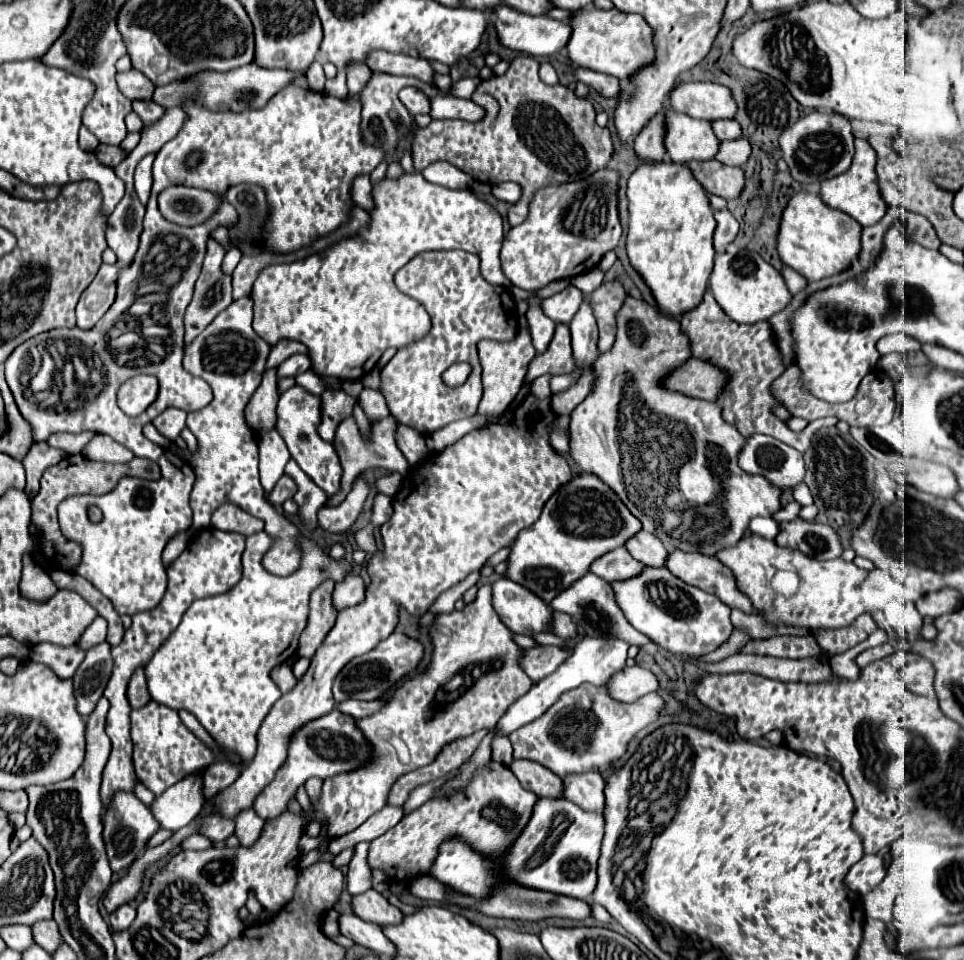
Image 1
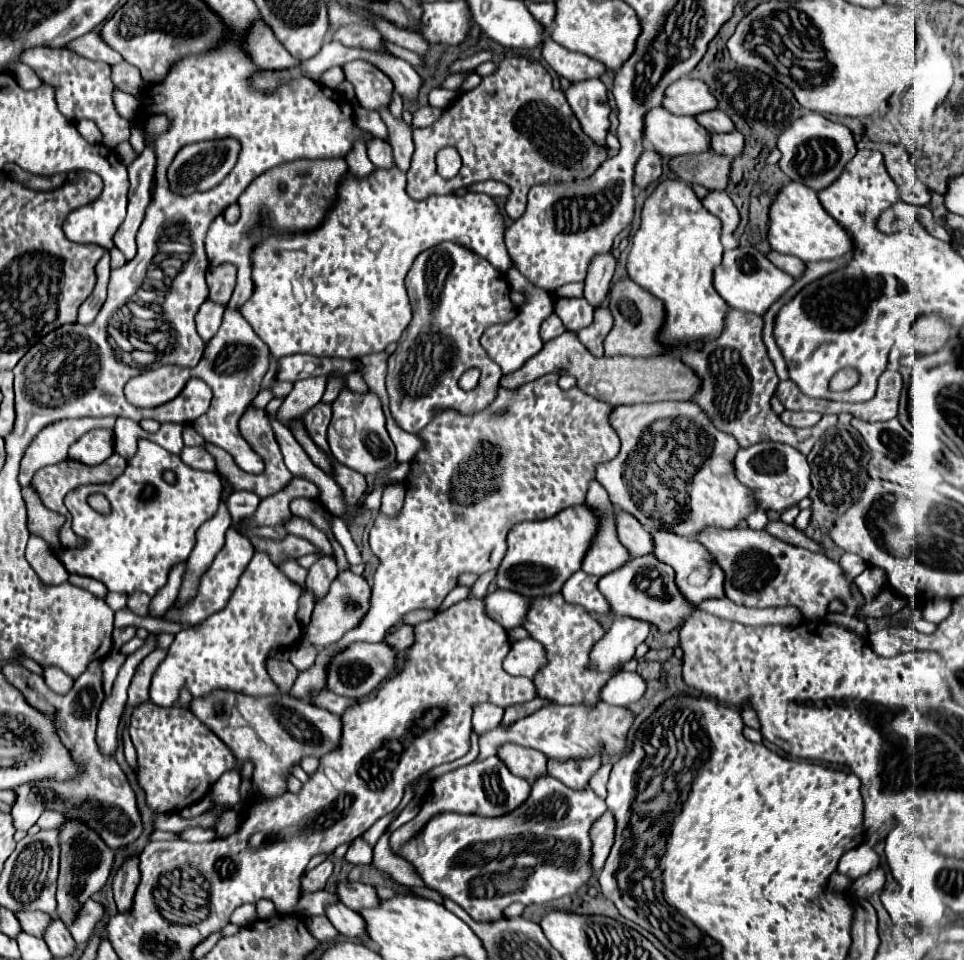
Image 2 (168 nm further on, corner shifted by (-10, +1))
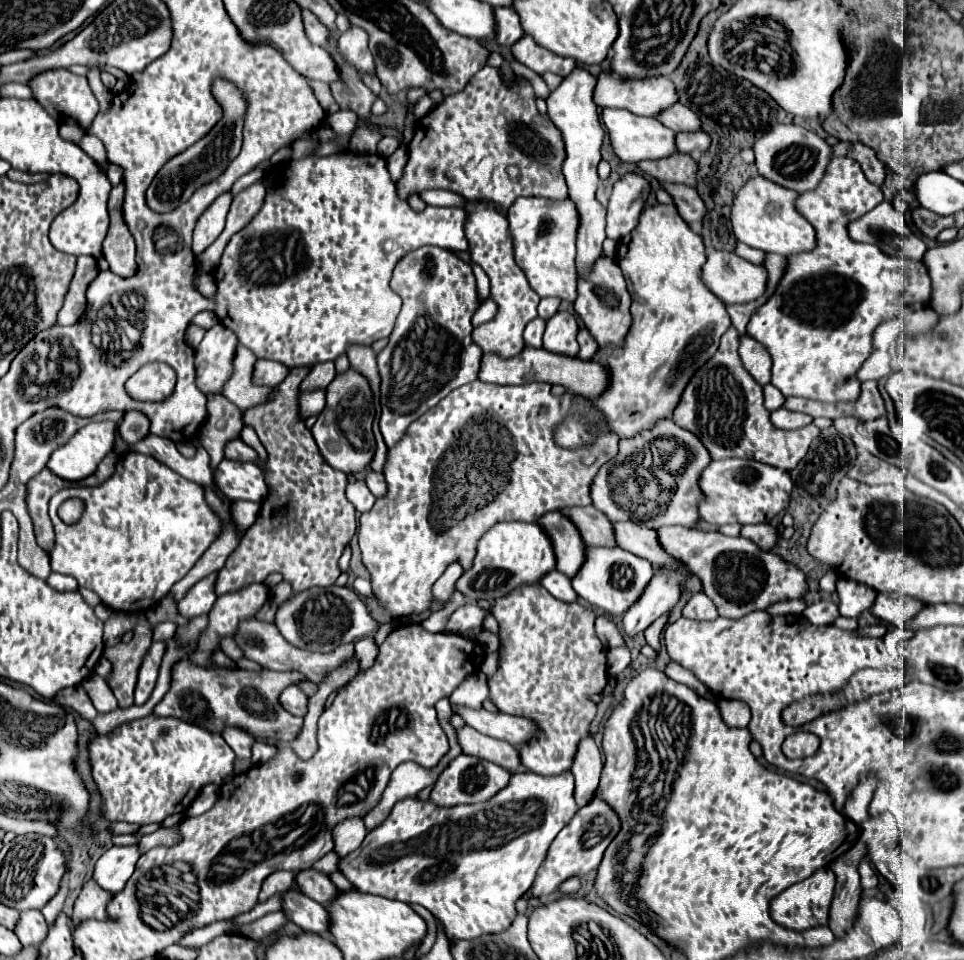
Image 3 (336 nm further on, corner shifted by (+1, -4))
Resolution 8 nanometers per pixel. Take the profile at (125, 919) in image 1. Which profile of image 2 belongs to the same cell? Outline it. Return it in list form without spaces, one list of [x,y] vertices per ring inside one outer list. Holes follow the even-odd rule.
[[[129,859],[115,873],[115,881],[113,881],[113,895],[119,913],[127,913],[133,907],[137,885],[139,885],[139,859]]]

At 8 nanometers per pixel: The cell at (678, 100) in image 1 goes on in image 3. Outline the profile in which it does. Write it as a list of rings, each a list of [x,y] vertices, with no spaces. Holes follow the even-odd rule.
[[[610,70],[600,72],[598,74],[598,84],[594,88],[594,102],[600,108],[626,108],[632,114],[640,114],[640,116],[656,116],[660,110],[672,106],[678,102],[678,94],[674,90],[674,84],[664,78],[618,78],[616,74],[612,74]]]

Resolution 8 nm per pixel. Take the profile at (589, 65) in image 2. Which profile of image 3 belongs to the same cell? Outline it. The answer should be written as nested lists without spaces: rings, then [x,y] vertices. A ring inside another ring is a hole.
[[[524,34],[514,46],[512,46],[512,54],[514,58],[528,66],[530,70],[534,70],[536,74],[546,74],[546,72],[554,72],[554,74],[560,74],[560,76],[568,76],[574,68],[576,68],[576,62],[574,58],[562,58],[542,46],[538,46],[528,34]]]

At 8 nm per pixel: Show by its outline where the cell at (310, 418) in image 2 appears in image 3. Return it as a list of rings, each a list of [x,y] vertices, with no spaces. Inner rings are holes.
[[[312,366],[290,368],[290,374],[274,386],[266,402],[242,412],[244,426],[256,430],[268,452],[262,468],[268,496],[262,500],[256,522],[218,570],[218,582],[214,586],[218,596],[262,582],[272,572],[280,572],[284,580],[292,584],[294,592],[312,586],[328,586],[330,582],[324,580],[340,576],[338,558],[356,532],[356,510],[344,494],[348,476],[334,470],[322,458],[312,432],[298,418],[296,394],[310,370]]]

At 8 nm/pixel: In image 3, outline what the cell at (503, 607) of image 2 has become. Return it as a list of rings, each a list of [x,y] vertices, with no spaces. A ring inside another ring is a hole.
[[[464,604],[450,614],[444,632],[462,634],[470,628],[482,628],[486,614],[488,614],[488,610],[482,610],[478,604]]]

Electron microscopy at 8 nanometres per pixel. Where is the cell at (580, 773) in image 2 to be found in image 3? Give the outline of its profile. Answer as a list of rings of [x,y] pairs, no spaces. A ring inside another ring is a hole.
[[[520,586],[494,600],[492,614],[500,624],[500,664],[494,678],[488,678],[490,700],[498,712],[530,718],[538,728],[534,738],[518,748],[520,762],[534,774],[558,776],[570,770],[578,742],[588,736],[588,726],[596,716],[596,704],[588,696],[602,692],[608,682],[606,650],[594,632],[594,612],[580,602],[556,600],[542,586]]]

